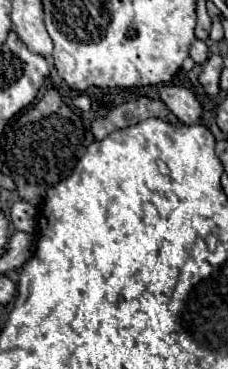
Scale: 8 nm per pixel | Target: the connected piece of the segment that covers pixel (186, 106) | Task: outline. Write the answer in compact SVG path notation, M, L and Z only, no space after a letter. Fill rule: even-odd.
M161 85L159 97L181 123L185 125L203 123L203 109L193 91L175 85Z

